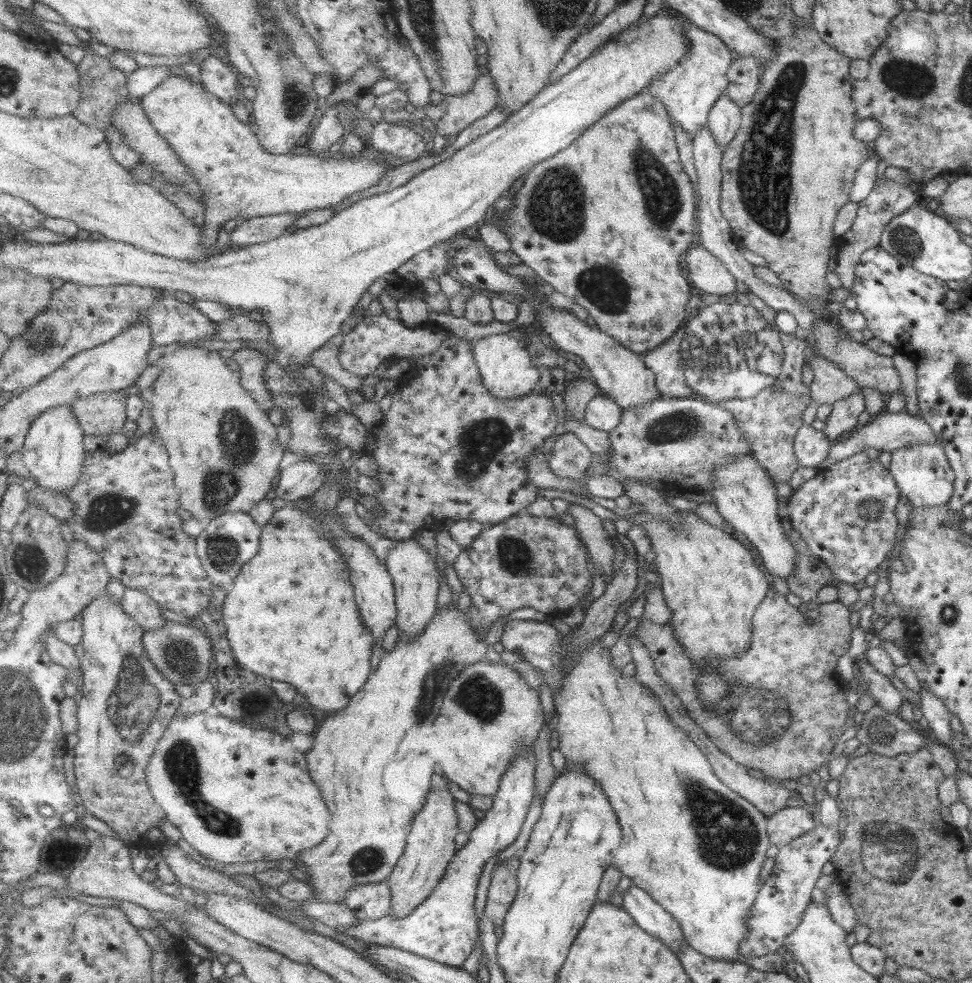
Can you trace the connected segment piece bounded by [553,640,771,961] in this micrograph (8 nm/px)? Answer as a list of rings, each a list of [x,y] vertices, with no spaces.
[[[602,640],[585,646],[579,656],[577,667],[572,667],[569,675],[563,680],[562,692],[556,693],[553,698],[559,714],[559,727],[556,728],[556,731],[560,752],[566,759],[567,771],[585,766],[587,773],[602,786],[604,792],[610,797],[616,812],[618,812],[618,817],[621,817],[625,841],[615,860],[618,868],[626,877],[633,880],[633,885],[648,891],[656,901],[665,906],[682,923],[689,945],[696,951],[722,961],[732,961],[738,957],[740,944],[749,931],[745,920],[749,917],[747,914],[757,900],[758,892],[761,891],[760,874],[767,859],[767,850],[771,847],[767,832],[767,817],[749,800],[734,792],[718,778],[708,761],[708,757],[693,741],[693,738],[674,722],[659,696],[641,680],[638,680],[636,676],[626,678],[622,668],[614,666],[612,650]]]

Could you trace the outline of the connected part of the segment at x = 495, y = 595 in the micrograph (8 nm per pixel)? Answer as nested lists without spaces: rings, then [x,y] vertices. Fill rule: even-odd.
[[[528,512],[508,519],[502,524],[489,526],[474,541],[472,548],[464,548],[455,562],[455,570],[464,588],[469,591],[473,604],[483,613],[484,620],[479,625],[481,633],[486,633],[500,617],[507,617],[522,607],[535,607],[548,617],[562,618],[586,594],[594,590],[594,574],[588,568],[588,550],[575,525],[568,525],[556,517],[534,516]]]

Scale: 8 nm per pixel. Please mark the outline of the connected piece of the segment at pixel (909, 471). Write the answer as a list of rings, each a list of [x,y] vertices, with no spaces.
[[[911,444],[891,453],[890,473],[899,489],[899,496],[908,498],[913,508],[938,506],[952,496],[955,475],[942,444]]]

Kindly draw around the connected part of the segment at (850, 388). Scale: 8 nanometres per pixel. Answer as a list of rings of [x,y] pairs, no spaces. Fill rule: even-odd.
[[[813,354],[811,358],[806,358],[805,363],[813,370],[814,381],[810,384],[810,406],[802,414],[804,426],[810,426],[817,415],[818,407],[822,404],[834,405],[838,400],[848,399],[848,396],[854,395],[859,390],[857,383],[848,377],[842,370],[838,369],[834,363],[826,360],[826,356]]]

